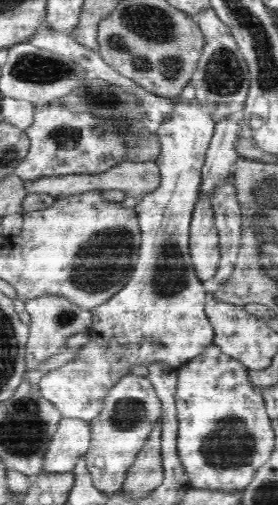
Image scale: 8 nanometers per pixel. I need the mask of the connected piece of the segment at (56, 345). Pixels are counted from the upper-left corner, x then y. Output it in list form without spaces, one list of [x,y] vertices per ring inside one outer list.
[[[43,295],[29,299],[25,304],[25,311],[31,316],[29,335],[26,343],[27,371],[39,369],[47,359],[59,352],[70,351],[67,339],[75,333],[85,332],[92,324],[90,310],[75,305],[70,299],[62,295]]]

